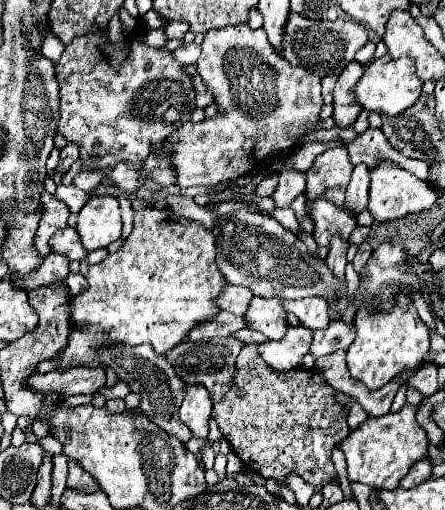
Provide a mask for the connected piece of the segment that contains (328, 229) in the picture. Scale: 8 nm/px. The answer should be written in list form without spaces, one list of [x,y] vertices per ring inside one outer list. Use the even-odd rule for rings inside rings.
[[[318,198],[312,206],[312,220],[314,220],[314,240],[318,246],[330,248],[330,242],[334,236],[342,238],[344,242],[350,240],[350,234],[354,232],[356,214],[344,212],[338,206],[332,206],[332,202],[326,202]]]

